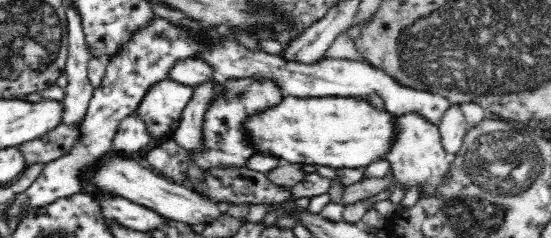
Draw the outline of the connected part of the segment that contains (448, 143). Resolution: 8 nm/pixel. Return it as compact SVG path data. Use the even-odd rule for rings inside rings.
M452 104L452 107L444 112L437 126L444 149L447 151L449 158L454 157L463 143L466 132L472 129L472 124L465 120L458 104Z

